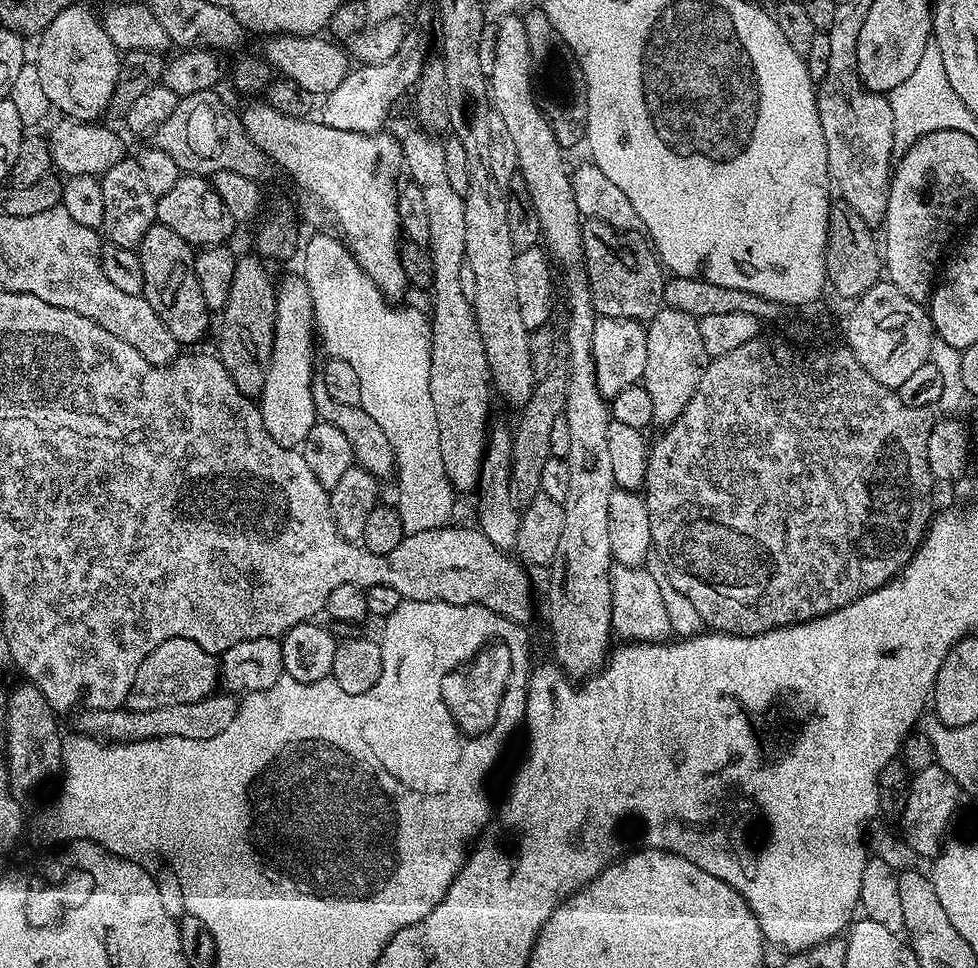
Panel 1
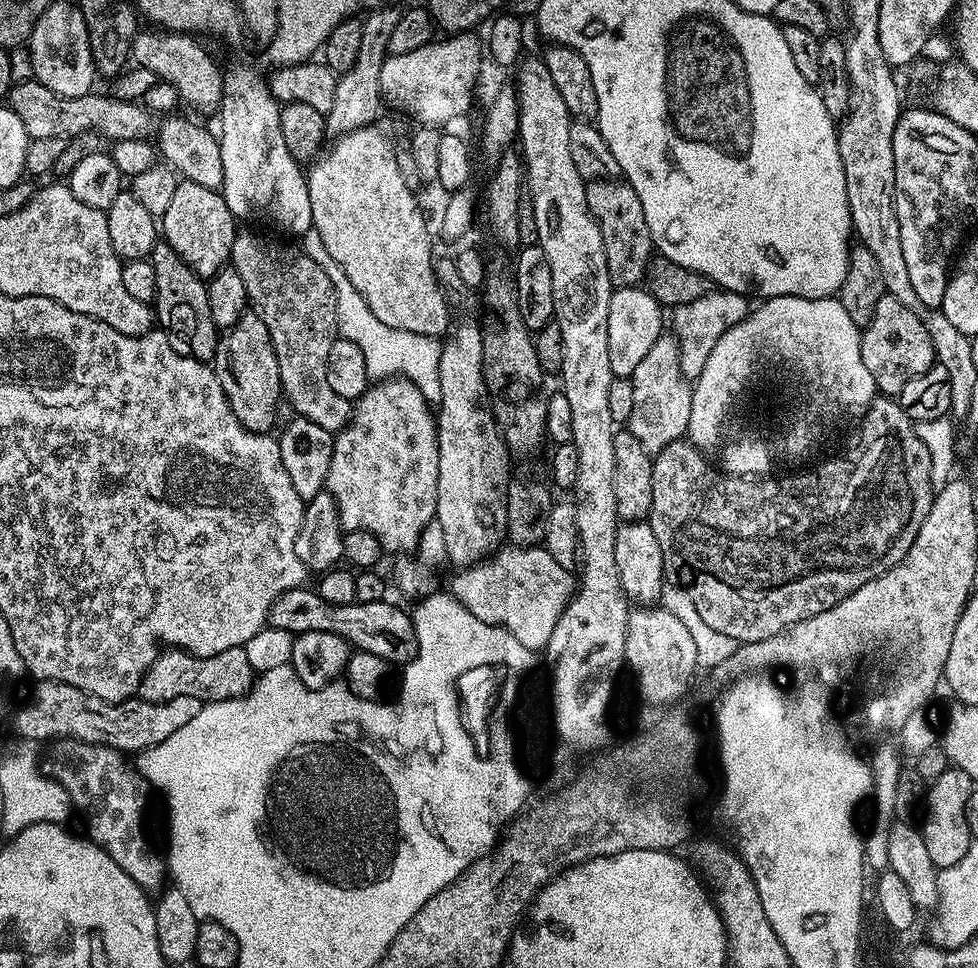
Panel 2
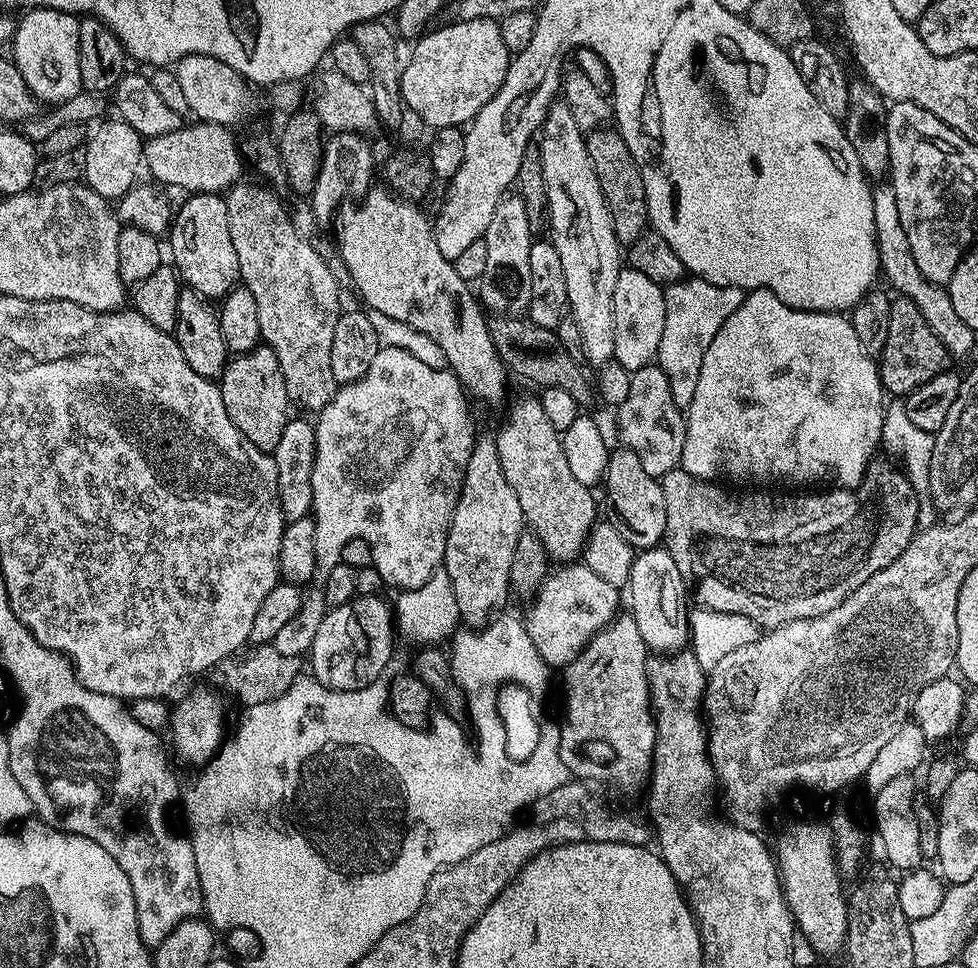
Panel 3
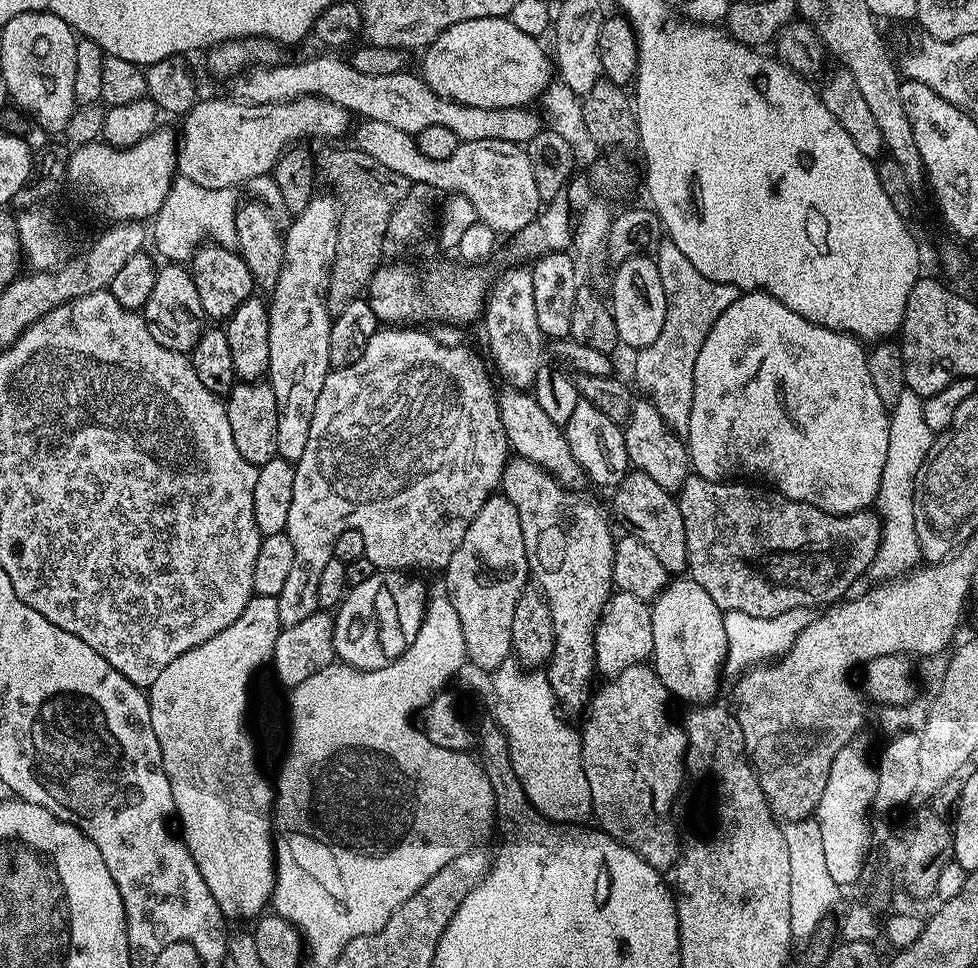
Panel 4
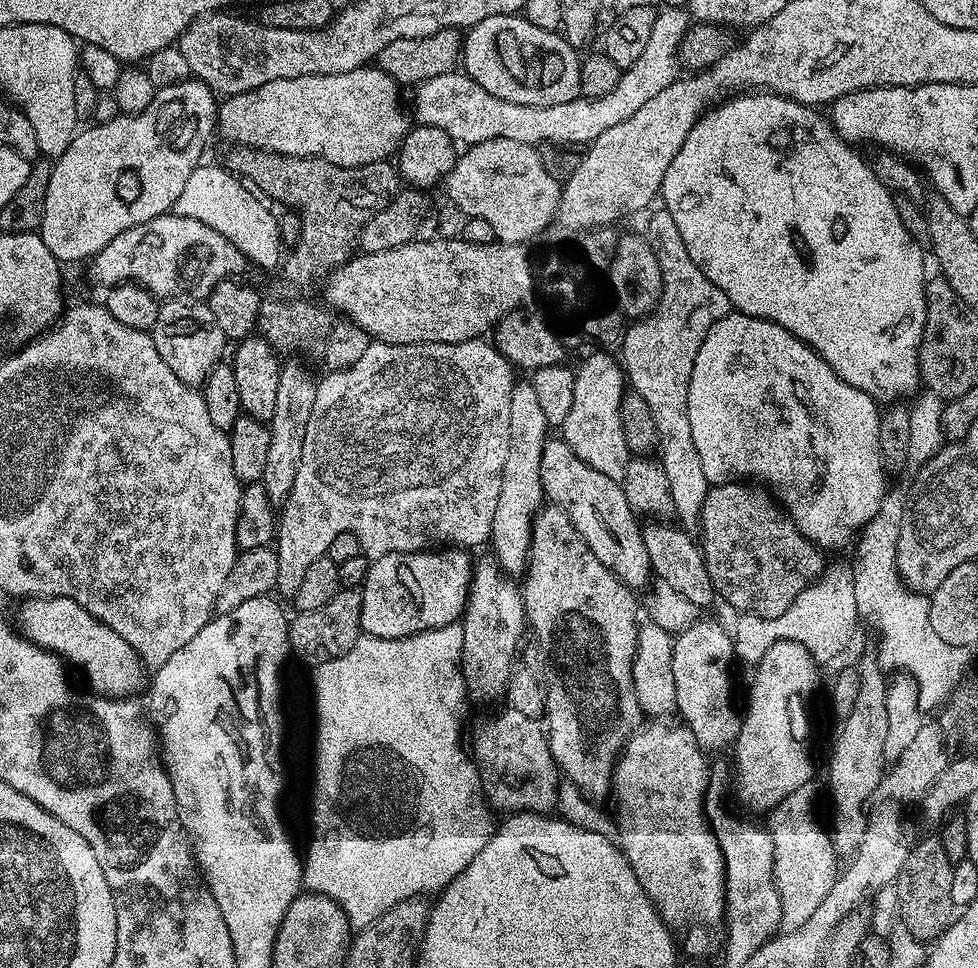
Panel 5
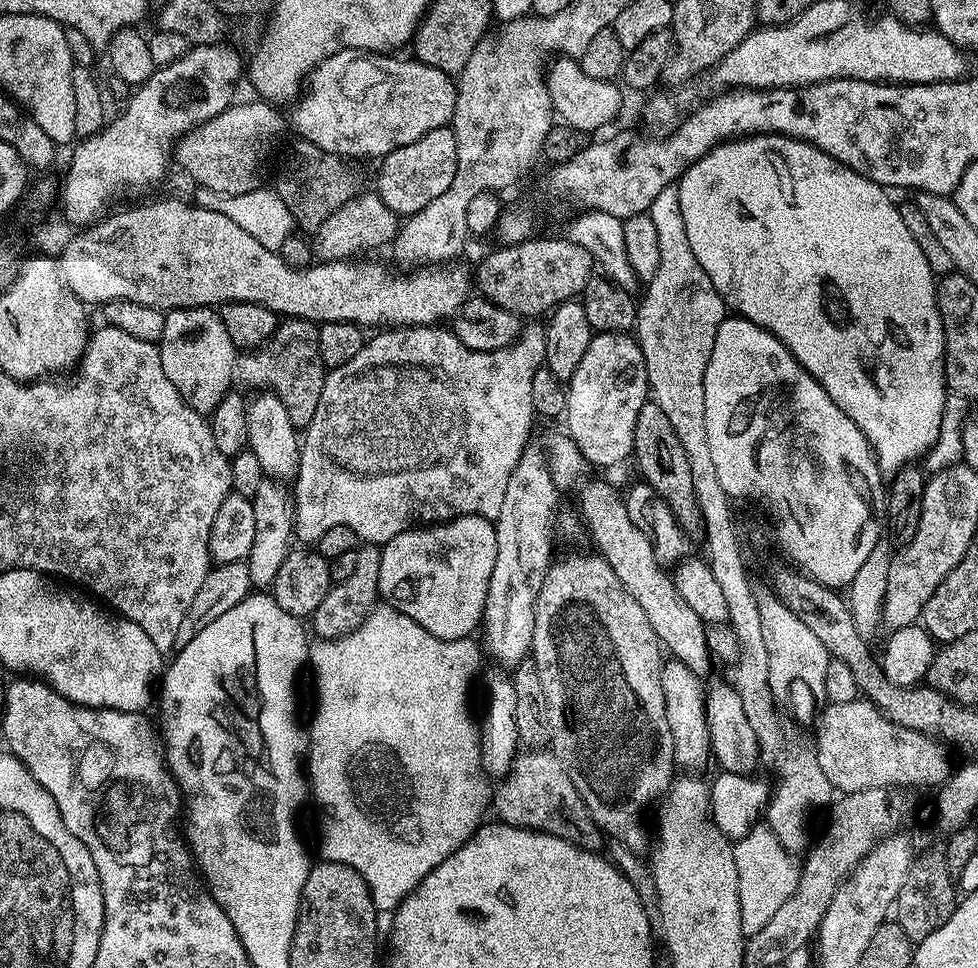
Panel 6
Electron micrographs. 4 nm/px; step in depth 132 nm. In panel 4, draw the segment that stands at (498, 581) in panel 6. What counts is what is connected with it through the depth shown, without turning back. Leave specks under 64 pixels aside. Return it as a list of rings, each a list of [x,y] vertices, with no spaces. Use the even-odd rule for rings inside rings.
[[[508,268],[491,281],[484,301],[482,325],[488,335],[488,350],[496,359],[496,368],[507,387],[528,390],[535,385],[538,370],[545,363],[546,337],[538,326],[534,310],[534,282],[532,273],[525,268]]]

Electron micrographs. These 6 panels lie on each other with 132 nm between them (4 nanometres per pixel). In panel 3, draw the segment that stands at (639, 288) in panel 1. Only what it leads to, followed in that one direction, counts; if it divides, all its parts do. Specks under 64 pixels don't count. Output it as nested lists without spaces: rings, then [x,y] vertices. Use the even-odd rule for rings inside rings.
[[[605,126],[591,132],[586,139],[594,174],[598,174],[598,186],[602,186],[602,198],[606,198],[606,206],[610,210],[616,240],[621,246],[633,244],[650,224],[646,186],[642,186],[638,162],[634,162],[634,154],[630,154],[630,149],[626,147],[626,142],[621,138],[619,131],[611,127]]]

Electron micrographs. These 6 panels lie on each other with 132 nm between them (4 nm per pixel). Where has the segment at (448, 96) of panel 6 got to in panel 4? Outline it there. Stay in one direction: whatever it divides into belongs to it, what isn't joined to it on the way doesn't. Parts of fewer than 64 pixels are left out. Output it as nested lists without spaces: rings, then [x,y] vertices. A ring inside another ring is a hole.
[[[304,96],[285,104],[245,104],[243,100],[197,99],[195,106],[183,117],[184,129],[178,132],[176,167],[179,175],[211,189],[233,188],[247,180],[267,177],[278,158],[297,142],[308,142],[311,136],[340,136],[348,128],[350,113],[342,106],[323,100],[321,96]]]

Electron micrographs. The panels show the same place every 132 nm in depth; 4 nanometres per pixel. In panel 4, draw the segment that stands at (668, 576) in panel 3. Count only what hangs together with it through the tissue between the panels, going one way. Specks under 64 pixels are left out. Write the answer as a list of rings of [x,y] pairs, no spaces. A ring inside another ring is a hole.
[[[672,578],[651,601],[654,646],[651,663],[666,690],[676,699],[689,700],[689,705],[699,706],[711,701],[716,683],[722,680],[726,658],[726,630],[724,612],[690,578]]]

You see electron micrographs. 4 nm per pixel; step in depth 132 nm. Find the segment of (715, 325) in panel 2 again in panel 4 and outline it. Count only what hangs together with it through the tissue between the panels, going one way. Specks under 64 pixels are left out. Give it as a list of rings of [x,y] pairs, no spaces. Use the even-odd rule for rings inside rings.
[[[661,239],[654,249],[654,259],[658,266],[658,278],[662,278],[662,290],[666,294],[666,322],[662,322],[662,334],[650,342],[650,346],[639,349],[636,356],[636,380],[640,383],[640,388],[645,397],[651,400],[653,406],[662,414],[666,426],[670,426],[677,434],[687,433],[690,426],[690,406],[694,402],[694,362],[698,362],[698,350],[702,350],[702,342],[706,342],[706,334],[722,318],[722,310],[730,306],[741,295],[741,289],[734,284],[723,284],[714,282],[698,270],[694,270],[694,265],[690,263],[690,258],[674,246],[670,239]]]

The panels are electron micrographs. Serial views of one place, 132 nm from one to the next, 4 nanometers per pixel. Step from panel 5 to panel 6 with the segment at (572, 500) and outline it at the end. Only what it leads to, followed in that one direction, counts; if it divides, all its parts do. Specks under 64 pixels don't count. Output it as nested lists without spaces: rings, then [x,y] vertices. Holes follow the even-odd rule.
[[[585,479],[579,485],[580,493],[576,500],[580,503],[578,515],[583,527],[588,527],[588,536],[600,559],[604,560],[610,570],[622,582],[622,586],[642,606],[646,614],[646,622],[654,626],[654,634],[660,639],[661,645],[668,648],[673,657],[681,660],[691,672],[701,678],[707,677],[708,667],[714,664],[713,657],[707,648],[705,629],[706,625],[686,606],[682,594],[678,594],[675,579],[668,576],[665,567],[658,563],[650,542],[634,522],[630,522],[630,514],[626,514],[624,497],[618,491],[615,492],[604,480]],[[585,483],[585,484],[584,484]],[[584,484],[584,485],[583,485]]]

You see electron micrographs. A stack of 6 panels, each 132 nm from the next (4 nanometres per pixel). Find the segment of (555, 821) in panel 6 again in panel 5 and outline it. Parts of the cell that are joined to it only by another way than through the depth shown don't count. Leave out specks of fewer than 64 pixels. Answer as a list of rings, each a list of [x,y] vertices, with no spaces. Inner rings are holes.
[[[504,706],[501,712],[493,714],[489,720],[480,720],[472,728],[470,755],[480,769],[480,781],[485,797],[493,809],[508,812],[504,814],[548,814],[557,807],[556,793],[560,790],[562,773],[556,766],[556,759],[548,748],[548,734],[541,721],[534,716],[527,716],[511,706]]]

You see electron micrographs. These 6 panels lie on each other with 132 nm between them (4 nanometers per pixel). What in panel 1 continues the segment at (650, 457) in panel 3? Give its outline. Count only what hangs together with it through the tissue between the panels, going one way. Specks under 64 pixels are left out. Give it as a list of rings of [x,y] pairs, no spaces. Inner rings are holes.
[[[665,306],[657,316],[647,321],[646,327],[646,370],[642,383],[654,401],[655,423],[667,426],[686,410],[694,390],[698,390],[698,382],[710,357],[706,346],[702,346],[702,330],[697,317]]]

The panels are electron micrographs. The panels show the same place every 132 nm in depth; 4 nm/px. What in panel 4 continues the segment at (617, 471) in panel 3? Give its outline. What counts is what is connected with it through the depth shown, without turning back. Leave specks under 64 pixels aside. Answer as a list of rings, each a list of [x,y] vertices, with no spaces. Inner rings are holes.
[[[632,470],[616,485],[612,496],[611,515],[625,524],[627,531],[638,538],[654,553],[654,558],[670,574],[680,574],[688,567],[686,554],[686,528],[682,526],[682,512],[677,497],[667,492],[658,482],[653,482],[646,474]]]

